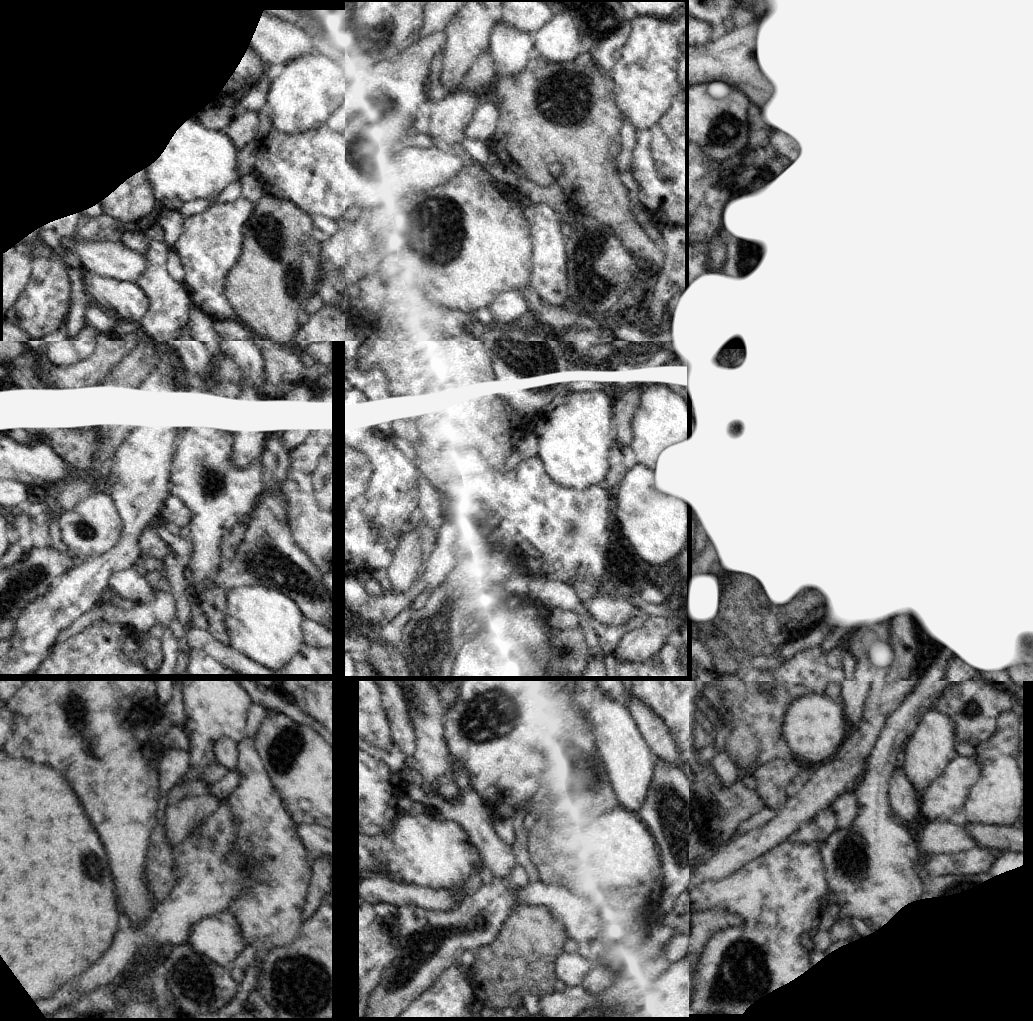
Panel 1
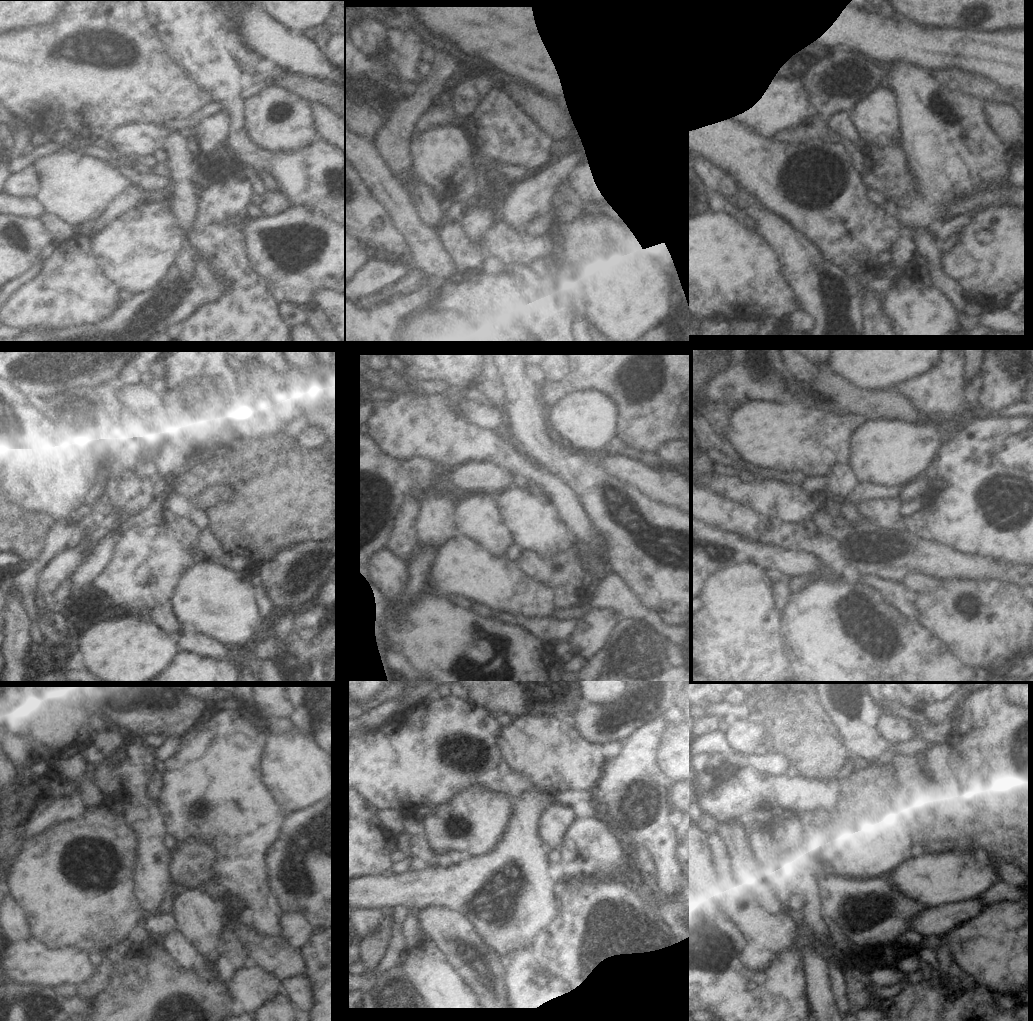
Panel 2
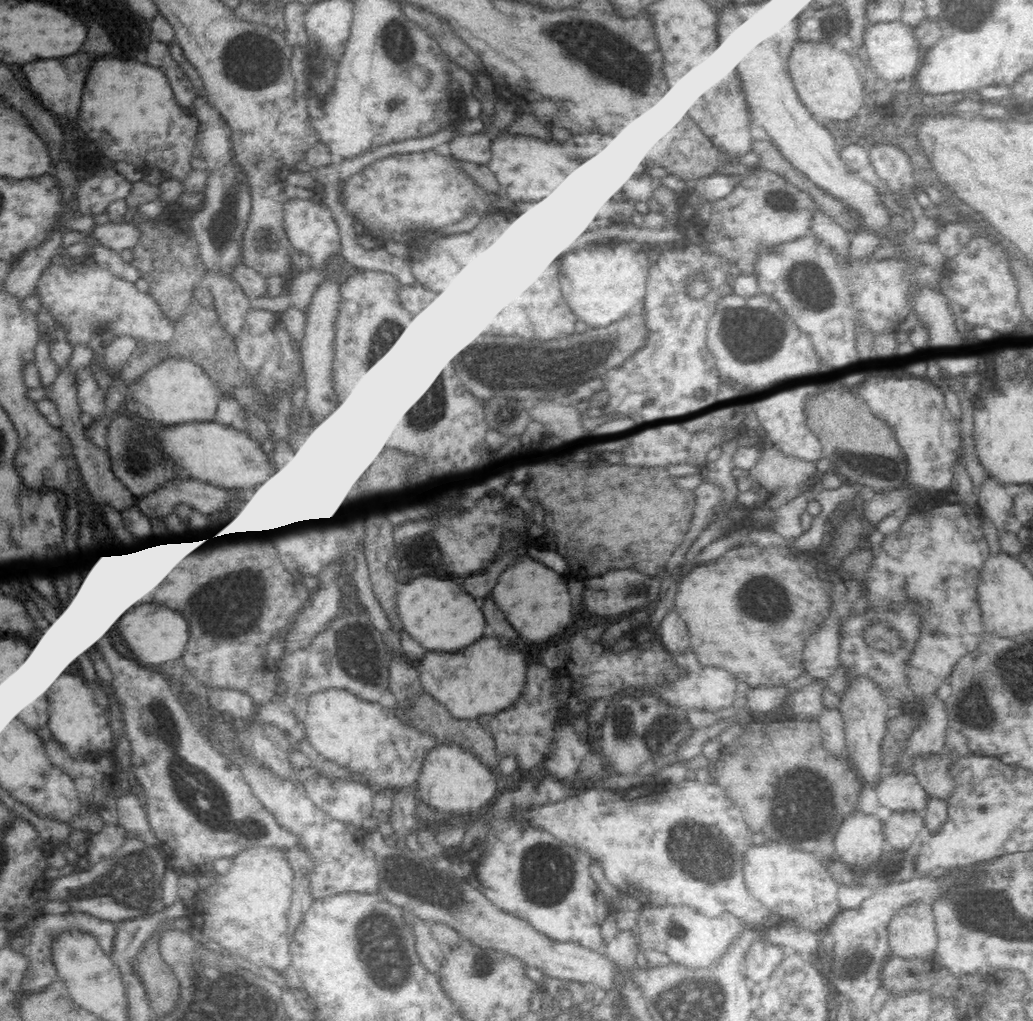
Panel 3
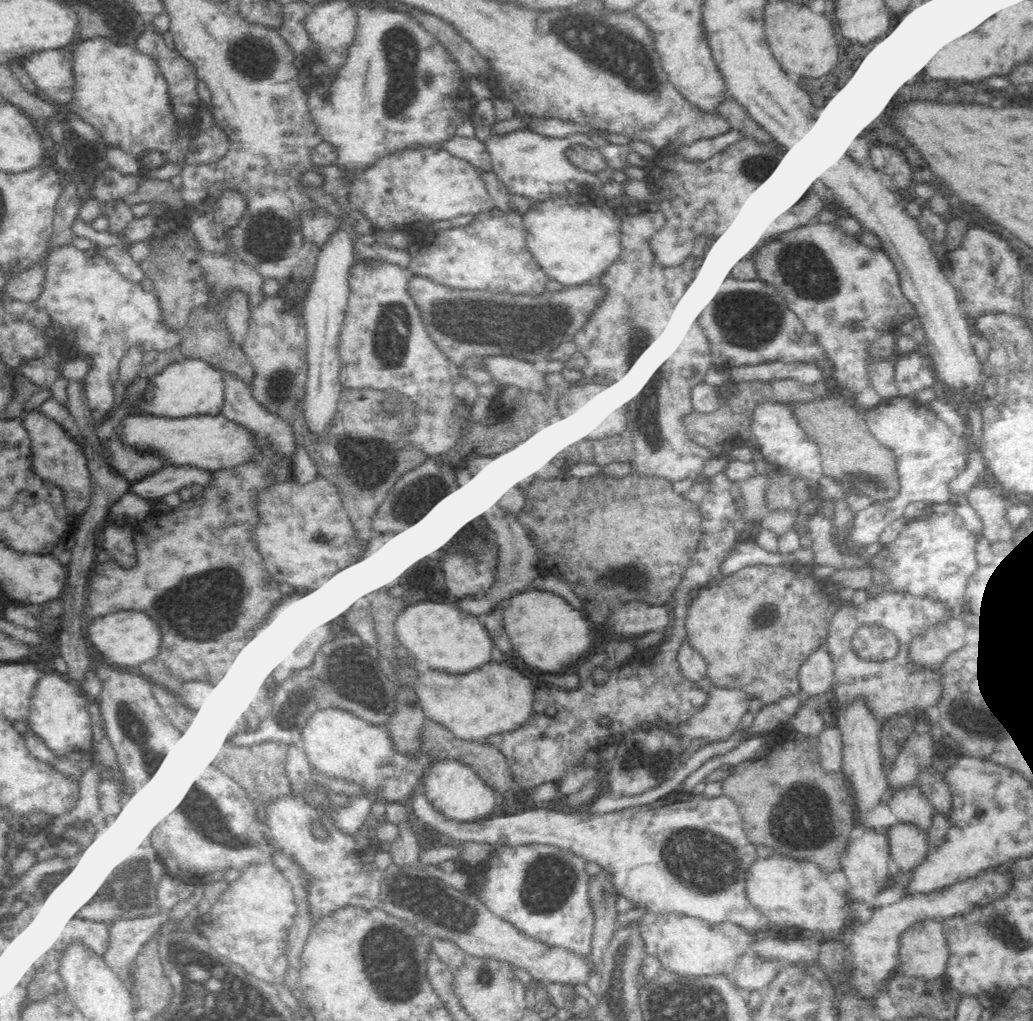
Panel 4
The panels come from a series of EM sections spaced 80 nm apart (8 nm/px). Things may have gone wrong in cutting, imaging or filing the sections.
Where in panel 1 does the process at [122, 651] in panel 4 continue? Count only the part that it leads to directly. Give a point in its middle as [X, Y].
[813, 726]

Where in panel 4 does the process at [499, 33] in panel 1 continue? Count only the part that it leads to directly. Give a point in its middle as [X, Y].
[912, 805]

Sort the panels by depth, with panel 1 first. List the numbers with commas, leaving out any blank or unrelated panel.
1, 2, 3, 4

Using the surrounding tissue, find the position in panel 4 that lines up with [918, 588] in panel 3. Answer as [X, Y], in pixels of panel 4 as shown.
[906, 590]

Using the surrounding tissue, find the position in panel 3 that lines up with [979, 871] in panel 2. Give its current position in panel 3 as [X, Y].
[274, 462]

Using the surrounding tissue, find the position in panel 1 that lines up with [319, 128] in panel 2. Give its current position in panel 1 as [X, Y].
[91, 486]

